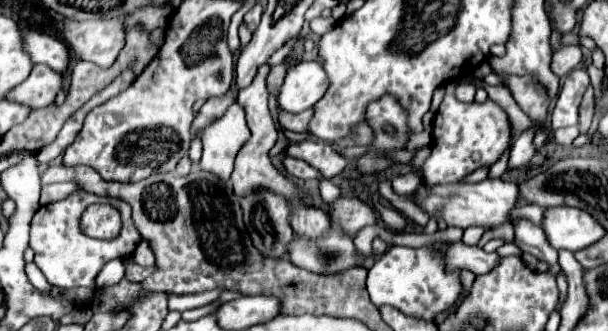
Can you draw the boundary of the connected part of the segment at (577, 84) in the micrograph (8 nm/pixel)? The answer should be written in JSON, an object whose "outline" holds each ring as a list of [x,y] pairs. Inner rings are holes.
{"outline":[[[572,70],[560,88],[554,112],[552,112],[552,126],[576,126],[578,124],[578,106],[581,104],[582,94],[590,86],[590,78],[586,70]]]}

